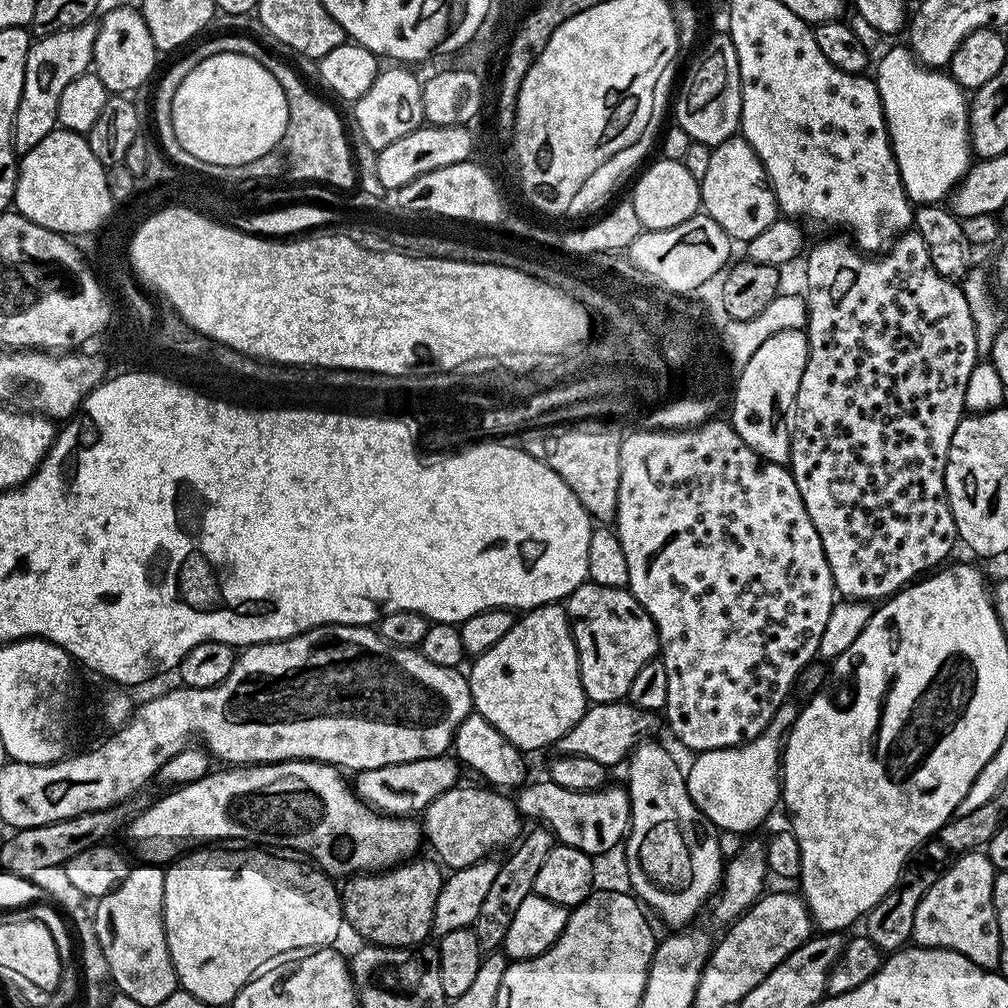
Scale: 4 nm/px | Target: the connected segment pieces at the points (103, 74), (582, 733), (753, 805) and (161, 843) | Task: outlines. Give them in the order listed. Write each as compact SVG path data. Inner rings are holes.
M135 7L112 8L106 12L103 13L104 21L99 21L96 30L92 55L94 71L102 86L106 86L108 93L132 94L135 88L142 87L148 79L151 81L157 71L158 53L154 46L154 38L150 38L150 30L146 26L144 17Z
M627 702L614 704L592 704L584 711L584 716L558 741L558 748L565 756L585 756L613 766L619 760L627 761L637 744L643 744L656 732L657 713L635 708Z
M794 700L784 701L780 708L776 709L767 730L758 738L754 738L748 744L740 744L736 748L719 748L709 752L699 753L692 765L687 765L686 779L690 798L698 806L698 810L708 821L716 825L717 829L728 832L748 832L756 828L772 812L775 804L782 800L782 737L797 720L799 703Z
M278 760L274 764L232 766L224 771L228 772L209 771L198 782L165 791L168 793L161 800L154 801L149 808L147 805L128 821L126 831L141 861L167 866L201 846L243 842L268 850L287 850L307 858L321 872L327 872L333 878L351 878L357 874L394 868L413 859L419 853L416 851L420 844L422 848L422 828L415 819L386 816L369 808L356 795L353 785L340 777L343 776L341 769L334 764L322 764L318 760Z

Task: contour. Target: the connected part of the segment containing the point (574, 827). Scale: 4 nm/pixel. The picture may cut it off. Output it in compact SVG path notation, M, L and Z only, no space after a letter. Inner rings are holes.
M544 778L544 780L534 781L533 784L531 782L525 783L515 793L514 799L516 809L519 810L521 817L528 819L529 816L532 822L543 822L547 827L551 828L553 837L559 843L574 846L574 850L582 850L590 857L599 858L603 852L610 851L616 843L617 847L625 839L632 822L632 803L628 797L627 787L612 787L595 788L593 792L575 792L558 786L550 778Z

